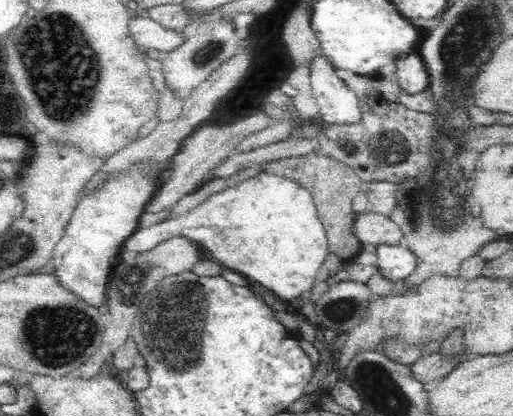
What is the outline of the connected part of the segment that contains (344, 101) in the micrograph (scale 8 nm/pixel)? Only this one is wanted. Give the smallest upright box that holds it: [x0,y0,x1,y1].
[308,49,360,123]

